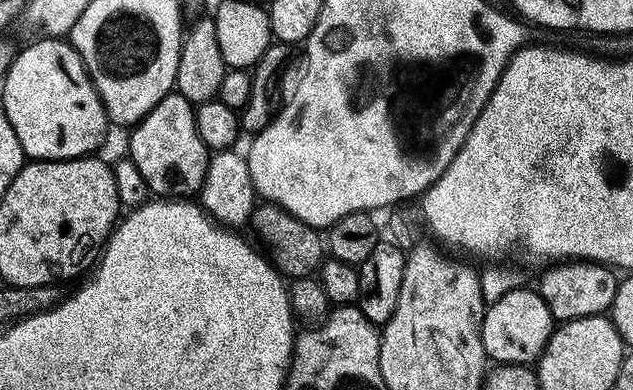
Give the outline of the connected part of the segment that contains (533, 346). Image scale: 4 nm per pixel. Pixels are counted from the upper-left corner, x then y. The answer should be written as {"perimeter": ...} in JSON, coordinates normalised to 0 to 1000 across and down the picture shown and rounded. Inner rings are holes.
{"perimeter":[[[847,738],[809,741],[765,795],[758,849],[766,913],[774,928],[793,936],[836,936],[853,915],[875,841],[870,797]]]}

